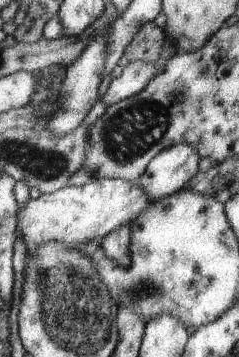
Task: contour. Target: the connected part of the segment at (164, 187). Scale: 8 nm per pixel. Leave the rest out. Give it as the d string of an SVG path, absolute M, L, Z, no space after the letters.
M190 144L174 145L157 154L136 184L145 190L150 201L157 201L185 188L198 172L201 156Z

